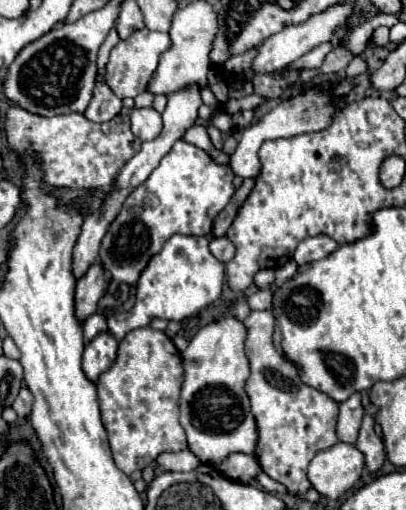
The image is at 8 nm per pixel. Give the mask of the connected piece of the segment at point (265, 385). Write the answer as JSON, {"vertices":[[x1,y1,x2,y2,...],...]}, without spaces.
{"vertices":[[253,310,249,318,243,320,249,334,245,340,245,352,251,364,251,376,247,380,247,394,251,398,251,412,257,420,259,442,255,458,259,466,277,482,287,486,291,494,307,492,311,482,307,480,307,466,319,450,331,448,339,442,337,438,337,414,339,404,333,402,321,390,305,386,299,378,297,366,289,362,273,346,273,326,275,318,271,310]]}

